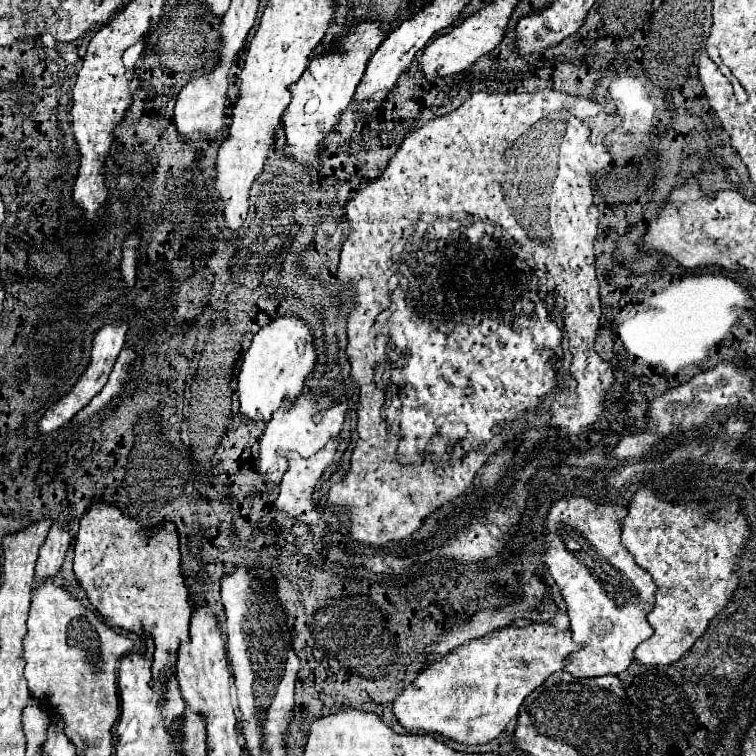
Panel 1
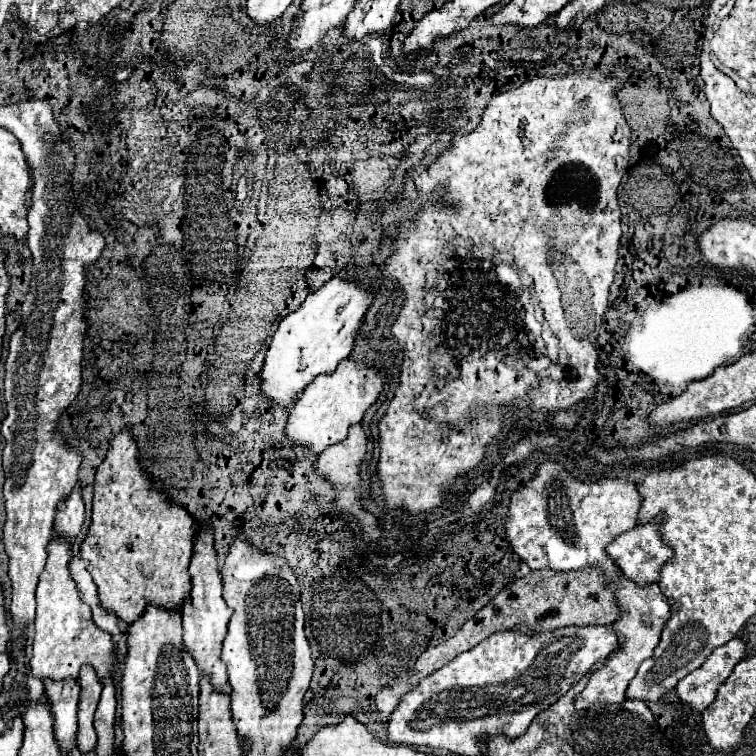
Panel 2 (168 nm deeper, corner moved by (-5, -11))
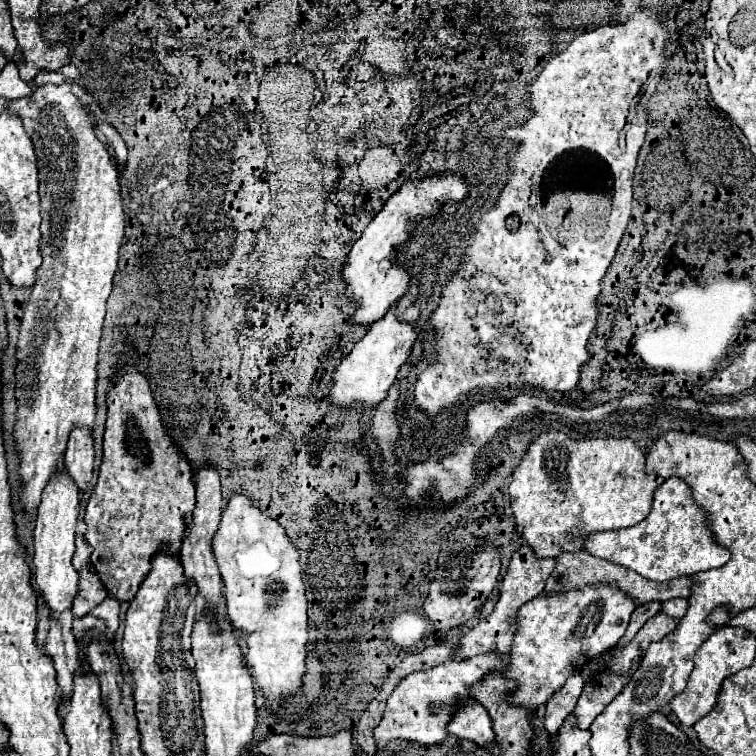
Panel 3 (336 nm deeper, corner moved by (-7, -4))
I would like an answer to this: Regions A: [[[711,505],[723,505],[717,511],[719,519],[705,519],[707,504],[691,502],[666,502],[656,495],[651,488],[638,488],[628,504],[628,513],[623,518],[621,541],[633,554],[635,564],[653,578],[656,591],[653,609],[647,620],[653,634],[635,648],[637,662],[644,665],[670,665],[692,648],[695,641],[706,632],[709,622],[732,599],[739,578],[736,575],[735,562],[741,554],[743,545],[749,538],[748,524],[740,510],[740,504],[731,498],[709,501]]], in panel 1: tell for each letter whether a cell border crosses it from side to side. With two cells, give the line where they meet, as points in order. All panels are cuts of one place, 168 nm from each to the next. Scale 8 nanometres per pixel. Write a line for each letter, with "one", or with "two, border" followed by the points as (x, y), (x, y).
A: one

